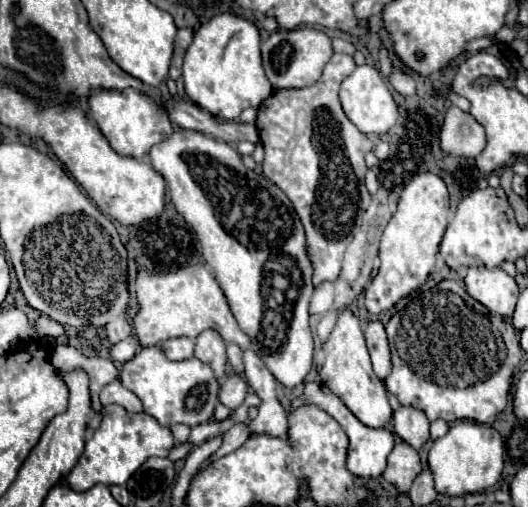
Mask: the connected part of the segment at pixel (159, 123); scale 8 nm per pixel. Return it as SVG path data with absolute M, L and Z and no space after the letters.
M131 87L123 91L101 91L97 95L91 95L89 111L103 137L111 143L111 147L119 155L129 155L135 159L143 159L155 143L167 139L173 131L161 107Z

